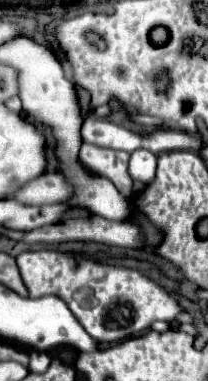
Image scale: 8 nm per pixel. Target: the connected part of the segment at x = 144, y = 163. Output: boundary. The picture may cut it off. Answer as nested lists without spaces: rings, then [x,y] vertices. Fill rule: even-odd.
[[[139,149],[139,151],[131,153],[129,175],[133,181],[141,181],[141,183],[149,185],[155,179],[155,167],[157,167],[157,157],[151,151]]]

